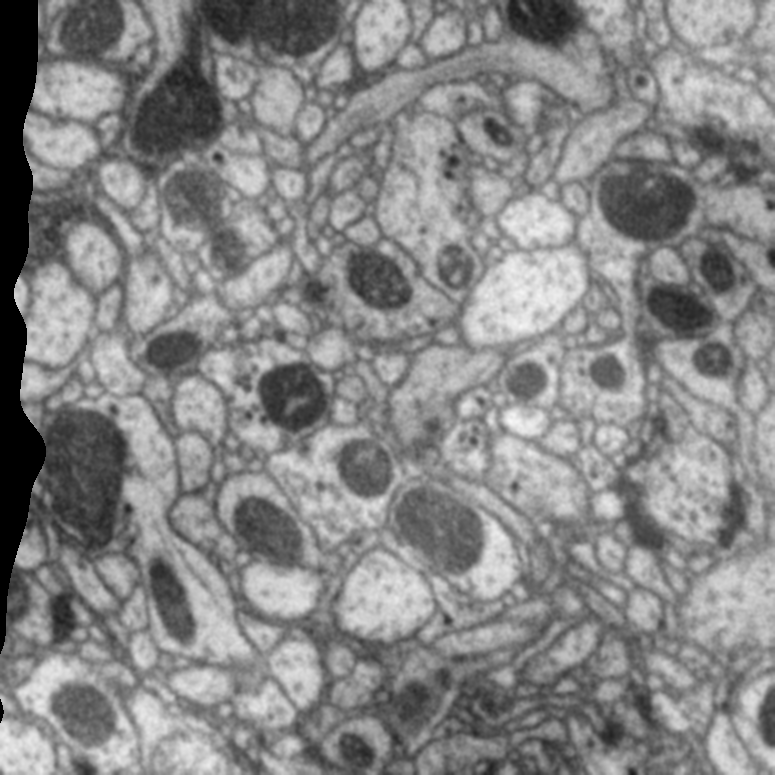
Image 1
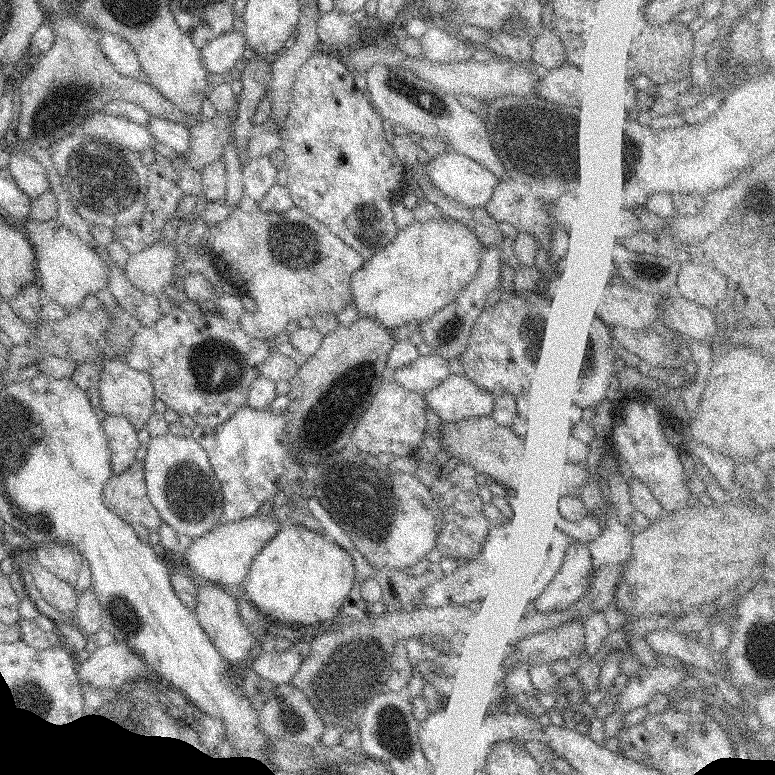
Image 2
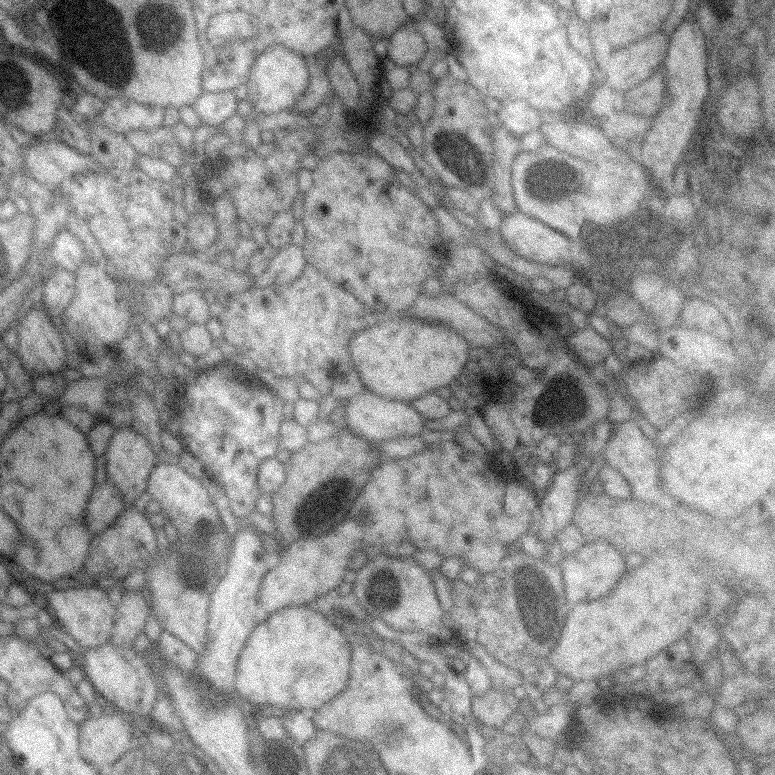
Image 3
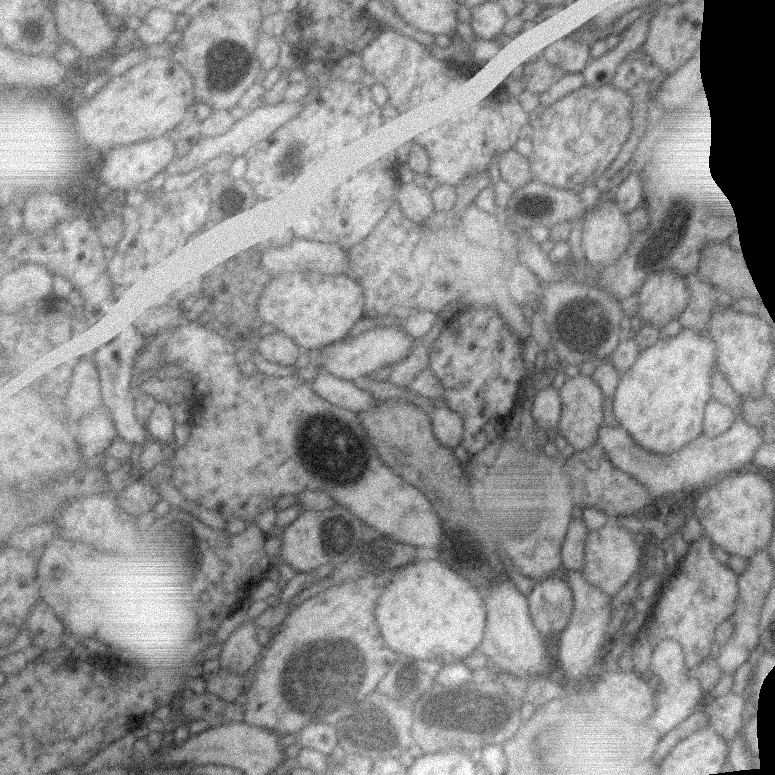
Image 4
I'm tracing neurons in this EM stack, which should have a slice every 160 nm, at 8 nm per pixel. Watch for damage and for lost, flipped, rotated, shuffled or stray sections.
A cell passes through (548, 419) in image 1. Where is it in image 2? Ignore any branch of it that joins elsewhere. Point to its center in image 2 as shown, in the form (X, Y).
(424, 373)

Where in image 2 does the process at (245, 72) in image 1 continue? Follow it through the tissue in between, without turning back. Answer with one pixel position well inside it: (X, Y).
(123, 60)

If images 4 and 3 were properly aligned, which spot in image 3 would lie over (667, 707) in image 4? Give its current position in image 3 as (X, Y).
(58, 759)

